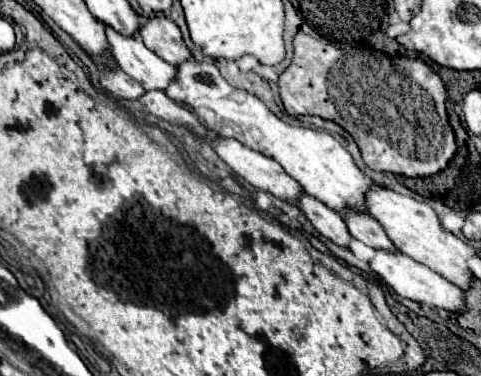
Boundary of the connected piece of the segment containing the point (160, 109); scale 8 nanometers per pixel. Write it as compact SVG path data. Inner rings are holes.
M147 90L143 96L139 96L139 102L153 116L159 116L167 122L173 122L173 124L193 122L193 126L201 126L201 122L197 122L197 118L193 118L189 110L181 110L181 106L173 106L173 102L169 102L169 98L165 98L165 92L161 90Z

